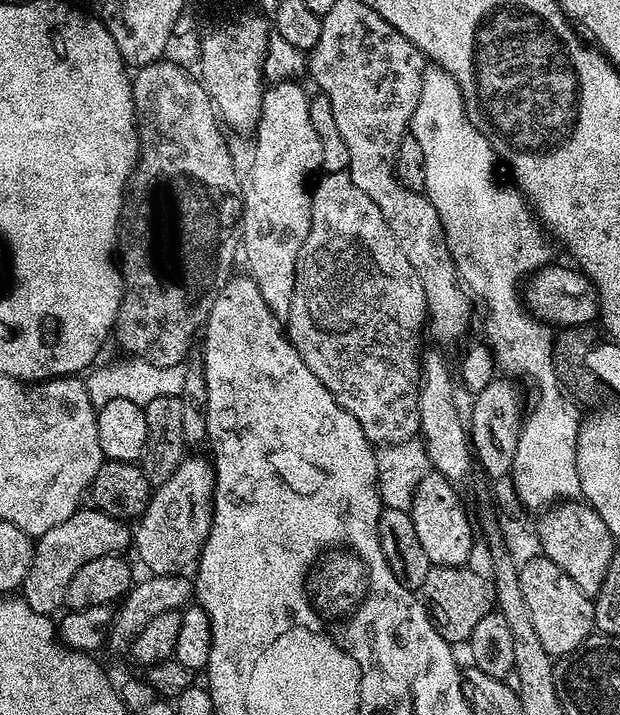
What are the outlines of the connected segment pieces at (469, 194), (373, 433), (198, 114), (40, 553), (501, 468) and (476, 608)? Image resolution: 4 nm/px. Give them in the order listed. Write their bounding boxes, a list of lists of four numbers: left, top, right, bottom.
[[410,67,553,281],[286,172,428,446],[114,58,244,368],[22,506,133,616],[466,378,522,478],[418,565,496,646]]

